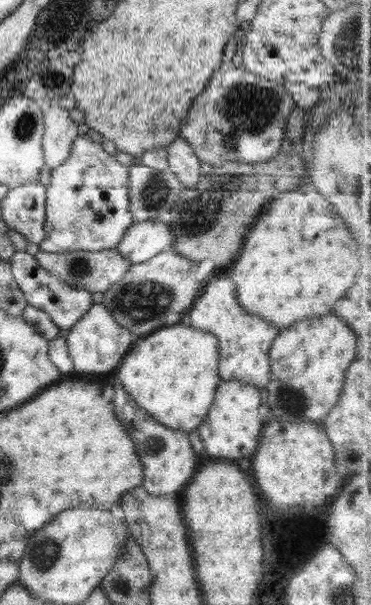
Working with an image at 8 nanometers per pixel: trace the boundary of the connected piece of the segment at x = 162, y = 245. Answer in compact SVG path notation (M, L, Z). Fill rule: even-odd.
M154 220L132 223L115 249L133 265L145 263L153 256L174 248L176 244L169 224Z

